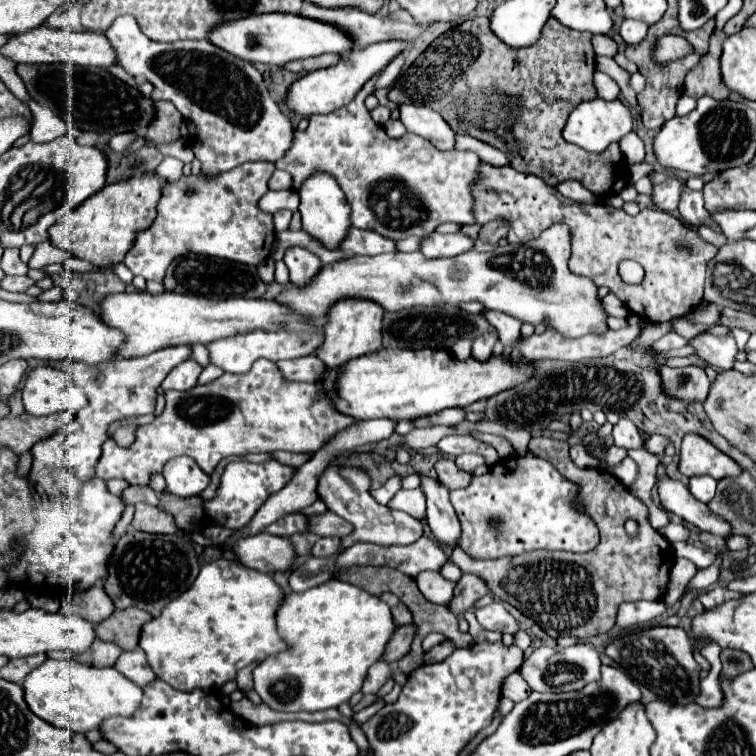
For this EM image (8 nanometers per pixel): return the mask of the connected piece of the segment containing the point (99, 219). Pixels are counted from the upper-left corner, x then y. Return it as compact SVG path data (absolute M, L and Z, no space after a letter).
M144 172L142 176L124 178L96 192L96 196L84 200L76 212L68 214L60 224L50 228L50 240L54 246L72 252L76 258L84 258L96 264L100 270L110 268L114 262L122 262L124 254L134 244L134 234L144 230L156 218L156 206L160 200L164 180L156 172Z

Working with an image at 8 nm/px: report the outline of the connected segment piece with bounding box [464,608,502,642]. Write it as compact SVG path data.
M474 608L468 610L468 612L464 614L464 618L468 620L468 624L470 624L470 634L474 636L476 642L500 642L500 640L502 640L502 634L500 634L500 632L488 632L488 630L484 630L484 628L476 622L476 618L474 618Z

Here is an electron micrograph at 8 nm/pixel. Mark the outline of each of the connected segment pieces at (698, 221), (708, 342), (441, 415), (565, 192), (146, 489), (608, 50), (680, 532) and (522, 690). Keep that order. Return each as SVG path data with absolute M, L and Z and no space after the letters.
M686 188L686 192L682 194L682 200L680 200L680 208L678 208L678 212L680 212L682 220L684 220L688 226L696 228L696 226L702 226L702 224L704 224L704 226L712 228L716 234L722 234L720 226L710 218L708 210L704 208L702 192L694 192L694 190Z
M704 334L700 338L694 338L692 346L696 348L696 354L702 360L706 360L710 366L730 370L734 366L734 362L736 362L738 344L736 344L732 334L726 334L726 336Z
M448 408L444 412L438 412L430 418L420 418L416 420L416 426L418 428L430 428L430 426L436 426L436 424L442 424L442 426L452 426L452 424L458 424L466 418L466 410L464 408Z
M566 180L564 184L560 184L560 186L564 186L562 190L560 190L560 194L562 196L566 196L566 198L570 198L570 200L576 200L576 202L594 202L592 200L592 194L578 182L578 180Z
M130 486L122 492L122 498L126 504L138 504L138 502L146 502L152 506L158 506L158 494L150 488L150 486Z
M594 36L592 38L592 46L594 46L594 52L596 54L608 54L608 56L614 56L618 52L618 46L614 40L610 40L608 36Z
M668 524L664 528L659 530L660 534L669 541L685 541L688 539L690 535L690 531L688 528L685 528L682 524Z
M518 672L508 676L508 680L504 680L504 684L502 684L502 696L510 698L514 702L524 700L528 694L530 694L530 688L528 688L528 684L522 680L522 676Z

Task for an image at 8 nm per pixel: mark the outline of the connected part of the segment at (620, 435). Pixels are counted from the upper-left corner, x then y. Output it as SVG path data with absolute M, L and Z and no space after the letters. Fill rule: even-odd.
M620 418L620 422L614 426L612 430L612 436L614 436L614 444L616 446L622 446L626 450L630 448L640 448L642 446L642 438L640 438L640 432L638 428L632 424L632 420L628 418Z

